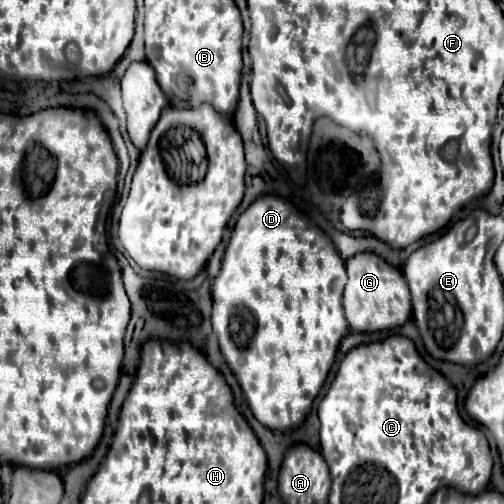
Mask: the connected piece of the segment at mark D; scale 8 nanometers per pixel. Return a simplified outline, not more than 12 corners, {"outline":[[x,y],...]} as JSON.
{"outline":[[260,196],[212,284],[254,418],[310,412],[348,334],[344,260]]}

